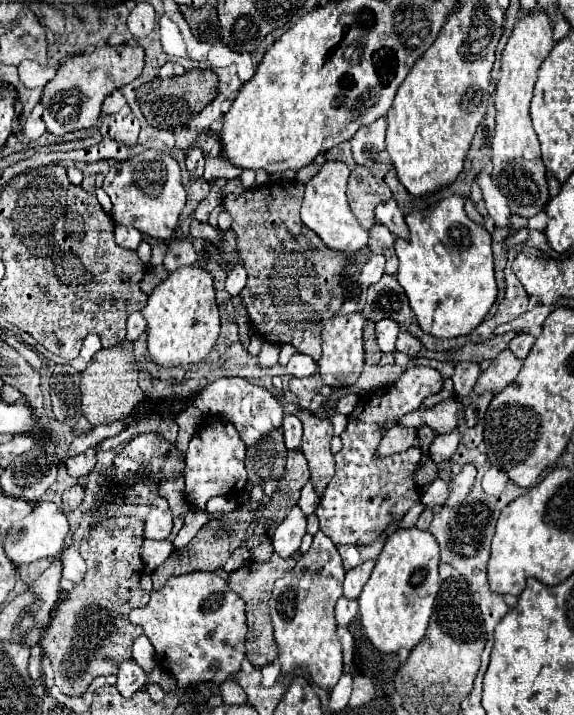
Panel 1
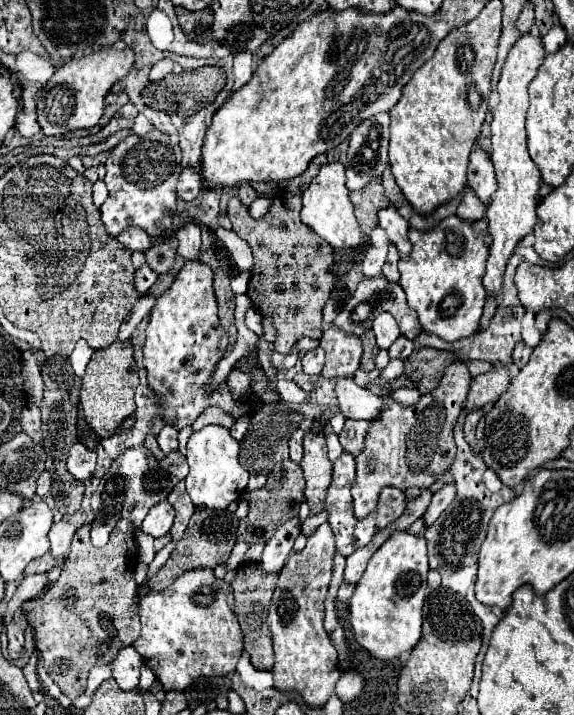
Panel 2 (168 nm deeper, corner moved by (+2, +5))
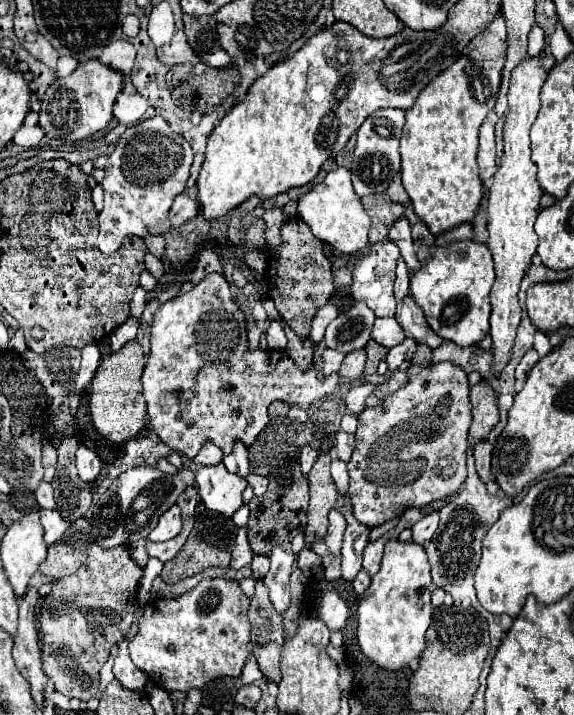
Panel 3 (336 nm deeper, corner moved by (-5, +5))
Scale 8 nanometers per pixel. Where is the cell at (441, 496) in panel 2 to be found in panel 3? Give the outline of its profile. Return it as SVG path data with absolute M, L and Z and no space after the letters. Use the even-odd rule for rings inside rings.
M435 510L435 512L425 514L425 516L411 528L411 530L413 530L413 542L417 542L417 544L429 542L431 536L435 534L437 526L439 526L439 512Z

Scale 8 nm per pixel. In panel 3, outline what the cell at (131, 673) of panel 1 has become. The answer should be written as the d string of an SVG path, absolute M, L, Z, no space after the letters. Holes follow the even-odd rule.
M123 640L117 646L117 658L113 664L113 674L115 678L127 688L127 690L143 690L151 680L145 672L141 672L129 658L129 642Z

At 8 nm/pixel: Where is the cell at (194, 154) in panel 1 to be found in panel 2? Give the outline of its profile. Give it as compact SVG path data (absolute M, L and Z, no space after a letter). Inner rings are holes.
M184 168L182 174L180 174L180 180L178 180L178 188L176 188L178 198L184 200L184 202L190 202L198 196L200 190L202 190L200 172L194 170L194 168Z

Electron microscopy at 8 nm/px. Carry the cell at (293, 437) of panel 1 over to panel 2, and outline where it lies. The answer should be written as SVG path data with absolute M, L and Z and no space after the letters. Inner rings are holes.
M296 430L290 438L290 460L292 462L300 462L302 460L302 454L304 454L304 448L302 448L302 438L304 438L304 430Z

